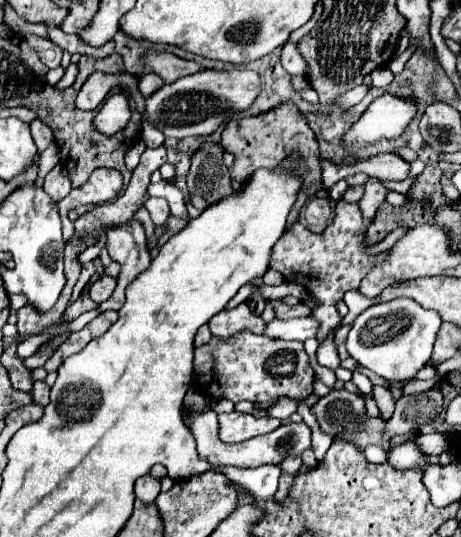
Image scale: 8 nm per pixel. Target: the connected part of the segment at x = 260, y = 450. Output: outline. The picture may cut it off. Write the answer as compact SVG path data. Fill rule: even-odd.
M205 412L205 414L193 416L193 418L183 416L183 418L185 418L185 424L191 428L191 432L195 436L199 456L203 460L211 462L211 466L215 466L215 468L221 468L221 466L257 468L257 466L263 466L263 464L279 466L289 454L301 456L303 450L311 448L311 428L305 422L301 422L301 424L285 422L277 430L273 430L273 432L269 432L265 436L259 436L259 438L253 438L253 440L241 442L241 444L227 444L227 442L223 442L219 438L219 424L217 424L217 414L215 412Z

